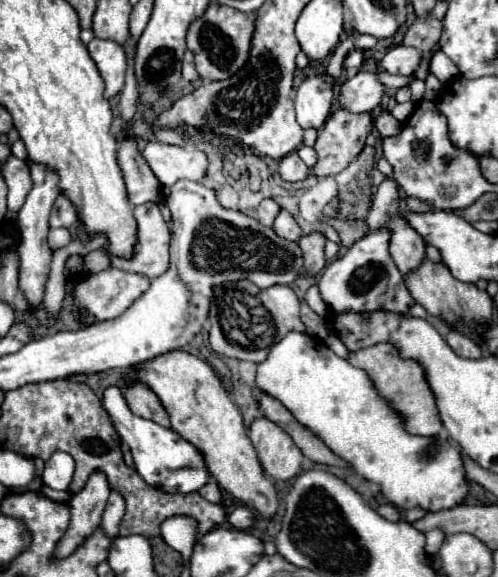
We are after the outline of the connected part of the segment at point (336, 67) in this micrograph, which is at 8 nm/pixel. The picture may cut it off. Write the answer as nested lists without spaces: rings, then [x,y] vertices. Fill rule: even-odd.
[[[354,31],[350,39],[346,39],[340,47],[334,49],[334,53],[332,53],[332,57],[330,57],[330,63],[328,63],[328,67],[326,67],[326,75],[330,75],[330,77],[334,79],[334,83],[336,83],[336,81],[340,79],[340,75],[344,73],[344,67],[342,67],[344,57],[348,55],[348,51],[352,51],[356,39],[358,39],[358,31]]]

